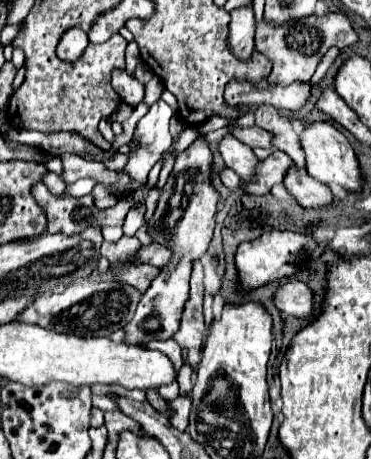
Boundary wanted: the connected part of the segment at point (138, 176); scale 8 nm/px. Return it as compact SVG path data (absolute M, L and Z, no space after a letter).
M159 99L151 105L149 113L137 123L135 137L141 143L141 147L135 155L131 155L125 167L125 171L133 179L133 183L129 185L129 191L147 183L147 173L161 159L161 153L171 147L173 143L169 133L171 117L173 117L173 109L163 99Z

